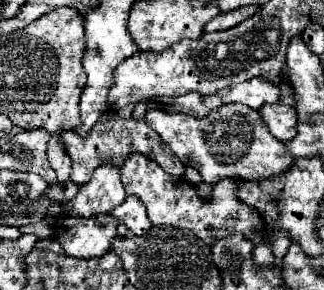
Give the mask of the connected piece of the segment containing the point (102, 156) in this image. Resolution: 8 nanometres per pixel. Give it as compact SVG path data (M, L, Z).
M106 113L98 119L96 131L88 133L86 137L78 137L74 131L66 131L62 133L64 145L68 155L72 157L72 175L70 179L78 185L84 185L86 181L90 181L94 169L98 165L102 165L102 161L110 161L110 165L118 165L118 169L122 167L122 163L126 161L126 157L130 153L144 153L146 157L154 159L166 173L170 173L172 177L180 177L184 173L184 165L178 161L178 157L174 157L174 151L158 137L158 133L154 133L154 129L150 129L144 119L134 121L134 119L122 119L114 113Z

